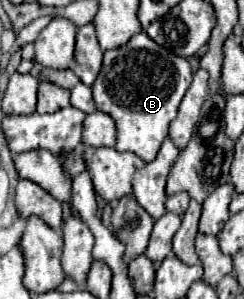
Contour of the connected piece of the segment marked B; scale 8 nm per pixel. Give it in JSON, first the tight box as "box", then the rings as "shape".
{"box":[92,30,190,162],"shape":[[[144,30],[134,34],[124,46],[106,50],[102,70],[92,84],[92,96],[96,108],[110,114],[116,122],[116,148],[134,152],[144,162],[152,162],[162,140],[168,136],[168,126],[176,118],[190,82],[190,62],[158,46]]]}

